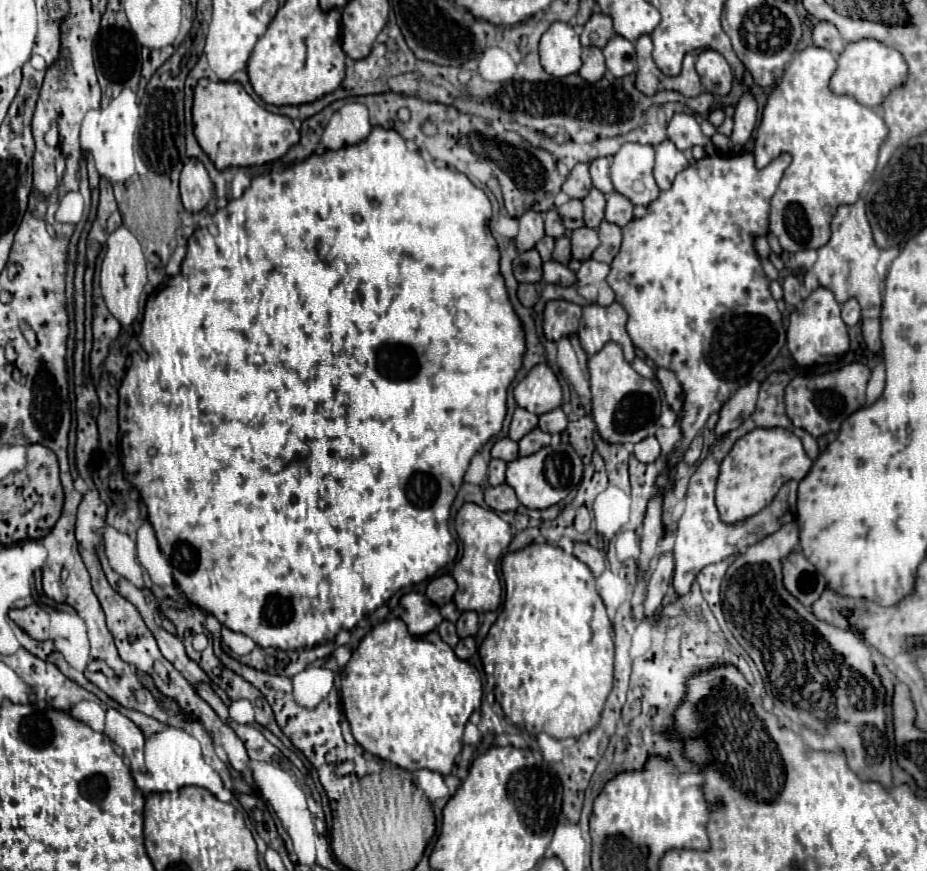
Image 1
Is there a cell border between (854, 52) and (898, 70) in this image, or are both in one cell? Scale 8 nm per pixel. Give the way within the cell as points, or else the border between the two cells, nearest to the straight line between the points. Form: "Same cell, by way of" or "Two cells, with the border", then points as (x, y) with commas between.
Same cell, by way of (876, 54)

